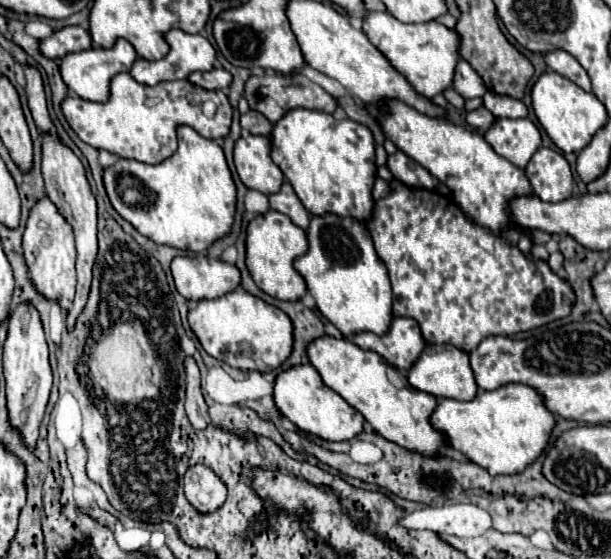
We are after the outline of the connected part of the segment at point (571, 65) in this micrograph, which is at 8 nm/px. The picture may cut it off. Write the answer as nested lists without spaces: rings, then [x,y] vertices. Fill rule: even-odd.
[[[556,50],[556,52],[550,52],[544,56],[548,68],[552,68],[554,72],[562,74],[564,78],[572,80],[576,86],[580,86],[582,90],[586,92],[592,92],[592,86],[590,86],[590,78],[586,74],[586,70],[578,64],[578,60],[574,56],[570,56],[568,52],[562,52],[562,50]]]

